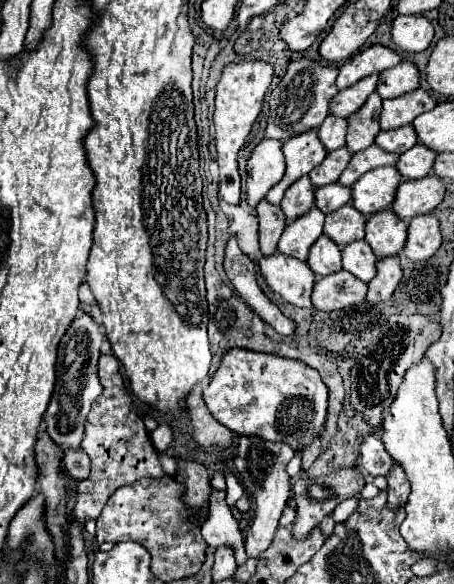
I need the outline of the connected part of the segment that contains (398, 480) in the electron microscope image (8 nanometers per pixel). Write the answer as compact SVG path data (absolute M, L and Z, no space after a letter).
M394 464L394 470L388 476L388 502L386 502L386 506L390 510L398 510L400 506L406 504L408 492L410 492L410 484L406 482L402 468L398 468L398 464Z

